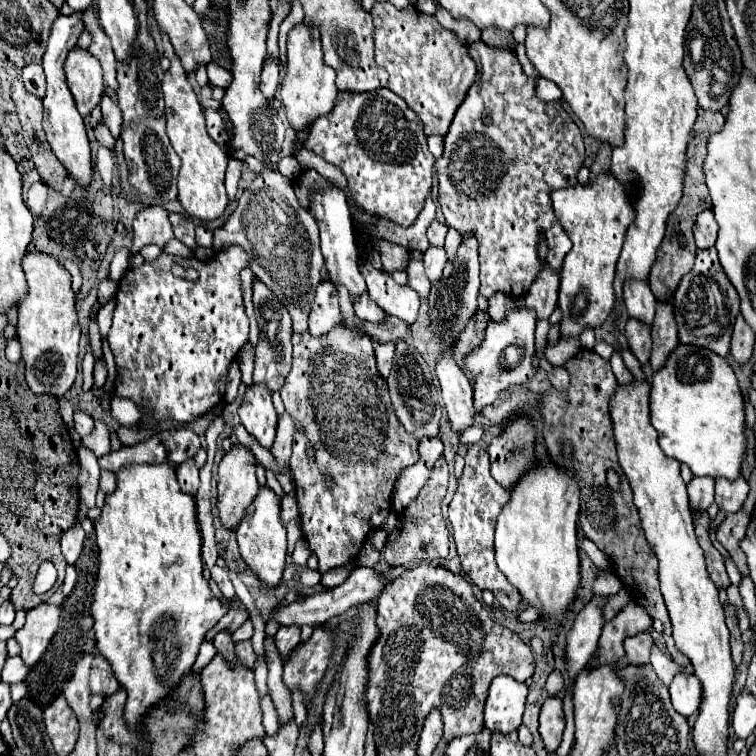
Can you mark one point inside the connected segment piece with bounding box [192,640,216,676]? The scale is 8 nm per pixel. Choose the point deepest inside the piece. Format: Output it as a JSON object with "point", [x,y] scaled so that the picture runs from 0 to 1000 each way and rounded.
{"point":[272,860]}

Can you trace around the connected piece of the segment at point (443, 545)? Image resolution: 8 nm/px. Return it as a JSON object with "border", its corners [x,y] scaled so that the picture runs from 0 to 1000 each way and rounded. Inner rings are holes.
{"border":[[[582,606],[574,614],[571,627],[563,643],[556,648],[553,659],[542,664],[542,669],[526,683],[526,696],[513,706],[513,714],[508,722],[508,741],[516,749],[534,749],[540,741],[542,743],[561,741],[561,738],[579,741],[593,735],[593,701],[582,677],[582,667],[590,656],[590,648],[593,648],[593,614],[587,606]]]}

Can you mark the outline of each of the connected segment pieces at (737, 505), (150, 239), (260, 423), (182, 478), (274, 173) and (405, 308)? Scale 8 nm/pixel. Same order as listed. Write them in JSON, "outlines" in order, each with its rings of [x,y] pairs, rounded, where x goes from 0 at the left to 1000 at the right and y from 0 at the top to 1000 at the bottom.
{"outlines":[[[[981,630],[974,638],[963,638],[960,632],[947,635],[947,667],[958,680],[981,675],[987,659],[989,659],[989,638]]],[[[198,272],[180,283],[177,288],[177,325],[172,333],[183,333],[193,323],[206,323],[217,328],[230,315],[222,280],[214,272]]],[[[333,508],[325,513],[315,548],[323,566],[333,577],[339,577],[347,590],[357,593],[365,577],[368,550],[360,534],[360,521],[354,519],[352,508]]],[[[257,608],[241,611],[241,614],[233,619],[233,627],[235,627],[235,638],[238,638],[241,651],[257,656],[259,648],[262,648],[262,619],[259,619]]],[[[347,225],[333,246],[320,254],[312,278],[294,302],[283,304],[283,333],[302,325],[317,325],[328,336],[328,352],[381,407],[386,439],[407,437],[407,415],[415,399],[418,378],[429,341],[421,320],[421,299],[413,283],[392,267],[386,241],[368,225]]],[[[487,344],[476,347],[476,360],[481,362],[489,394],[511,415],[526,418],[534,426],[550,423],[550,415],[556,407],[556,394],[542,378],[526,378],[513,360],[497,357],[492,352],[492,347],[487,347]]]]}

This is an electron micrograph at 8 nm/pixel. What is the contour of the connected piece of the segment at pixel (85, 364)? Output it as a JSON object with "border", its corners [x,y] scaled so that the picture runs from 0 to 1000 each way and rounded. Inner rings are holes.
{"border":[[[119,454],[115,456],[115,466],[110,474],[108,479],[108,499],[111,519],[118,517],[123,512],[123,488],[124,488],[126,475],[123,471],[123,464]]]}

